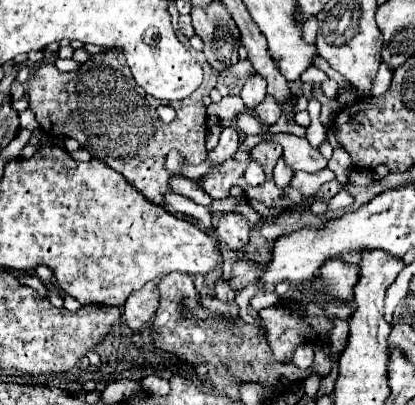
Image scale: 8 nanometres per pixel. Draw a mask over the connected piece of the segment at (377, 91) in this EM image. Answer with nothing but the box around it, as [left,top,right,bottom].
[371,63,391,95]

